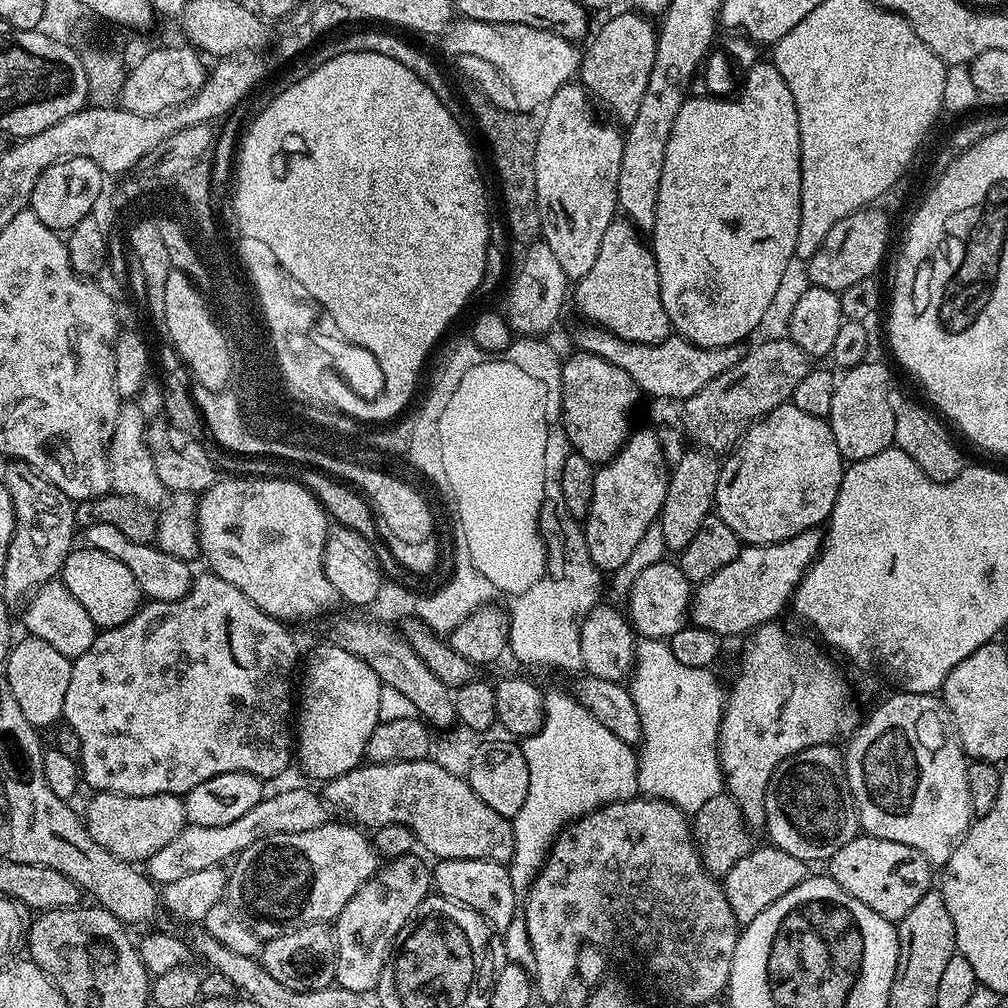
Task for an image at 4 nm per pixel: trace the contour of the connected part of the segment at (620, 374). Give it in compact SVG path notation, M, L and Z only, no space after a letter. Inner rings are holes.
M577 351L575 355L569 360L565 359L560 370L564 433L568 436L571 451L582 454L582 458L586 458L594 466L607 464L619 454L633 431L632 411L636 408L636 399L641 399L642 393L630 378L630 374L626 374L626 370L618 370L614 362L606 362L606 358L598 358L589 352Z

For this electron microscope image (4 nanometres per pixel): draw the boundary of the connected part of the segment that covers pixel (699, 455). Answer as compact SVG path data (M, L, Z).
M692 446L689 452L680 456L677 464L673 463L668 478L668 489L666 490L666 502L660 511L658 523L662 526L662 538L666 538L668 552L679 554L698 534L698 526L713 511L716 502L716 487L722 467L722 460L715 451L703 446Z

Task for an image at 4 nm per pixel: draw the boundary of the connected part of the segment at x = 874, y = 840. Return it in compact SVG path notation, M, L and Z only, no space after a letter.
M867 834L853 835L850 842L842 845L826 861L826 872L834 882L838 882L838 886L842 886L842 890L846 890L846 894L850 894L850 898L858 898L858 902L870 906L874 914L882 914L882 918L893 922L899 922L906 914L910 914L911 908L930 891L934 884L933 865L929 864L926 857L918 850L914 850L914 846L906 846L902 842L890 842L886 838Z

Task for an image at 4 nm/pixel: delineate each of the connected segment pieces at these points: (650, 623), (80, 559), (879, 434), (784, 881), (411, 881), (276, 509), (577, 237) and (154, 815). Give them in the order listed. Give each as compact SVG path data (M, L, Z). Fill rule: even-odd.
M665 558L654 562L654 566L646 566L646 570L642 570L638 578L634 578L634 586L626 597L627 619L641 637L649 640L662 640L678 634L678 630L684 628L686 617L690 612L694 595L693 581L686 578L679 563L672 561L671 564L670 560Z
M87 546L73 547L64 559L59 579L66 586L66 590L70 590L70 594L74 594L78 602L82 602L82 610L90 614L100 630L126 622L142 603L142 593L134 574L130 574L128 567L122 566L118 558L110 558L110 554L102 554L102 550Z
M869 358L863 364L847 369L837 379L834 390L834 402L830 406L830 414L827 416L828 425L832 428L834 442L838 442L838 450L844 455L845 461L861 460L862 458L874 458L882 450L893 447L894 444L894 410L890 406L888 397L893 387L892 376L884 364L879 364L875 358Z
M775 846L768 848L753 847L746 858L738 858L734 866L722 878L726 902L730 902L730 910L734 910L737 925L749 924L766 906L778 902L782 894L790 894L794 886L798 886L810 875L809 865L805 861L794 858L794 854L786 854L786 850Z
M423 855L391 857L342 906L334 921L336 938L335 983L346 990L371 993L390 958L392 943L402 926L410 923L423 900L433 891L432 868Z
M220 478L199 497L197 510L200 550L208 559L207 567L281 622L331 613L338 604L324 569L329 517L312 492L292 480Z
M563 84L544 105L544 121L539 121L536 134L534 174L542 240L554 250L558 266L572 282L590 274L590 266L598 258L598 246L602 246L602 234L618 216L618 170L622 166L624 132L615 123L603 124L592 104L593 97L583 84Z
M96 792L88 801L86 823L90 838L98 846L123 860L144 862L186 826L184 801L170 794L123 796L117 792Z

